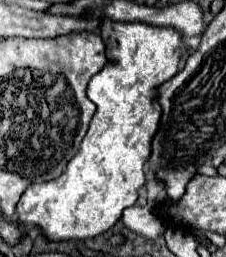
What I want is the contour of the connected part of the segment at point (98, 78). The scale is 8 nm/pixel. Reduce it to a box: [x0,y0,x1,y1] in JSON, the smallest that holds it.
[17,19,187,241]

